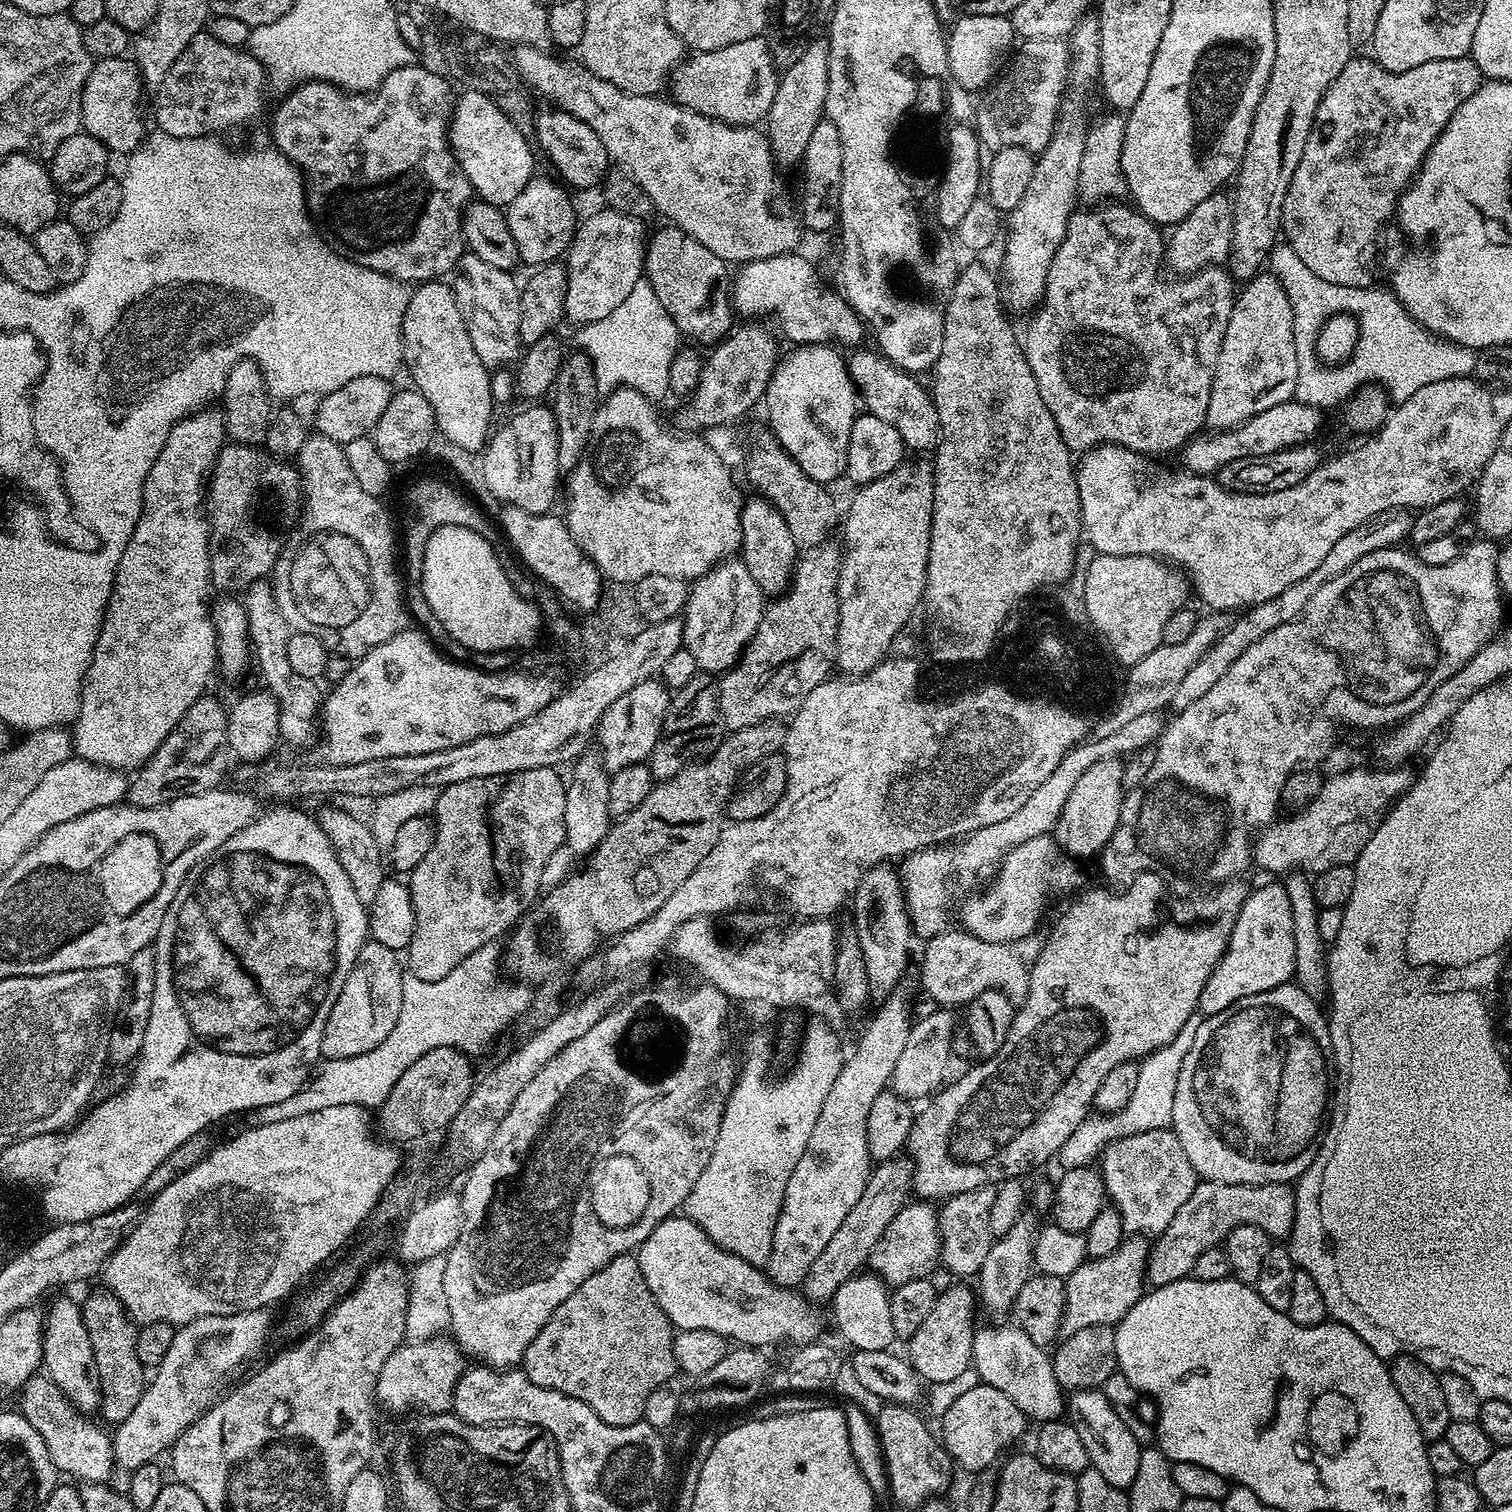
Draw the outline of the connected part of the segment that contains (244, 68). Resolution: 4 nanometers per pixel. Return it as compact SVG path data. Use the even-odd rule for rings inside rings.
M211 34L195 36L190 42L188 51L180 57L179 64L166 74L162 86L155 89L156 104L160 109L156 112L155 127L172 136L212 136L224 134L227 128L236 128L247 120L252 120L256 115L261 115L260 107L264 104L264 88L266 77L264 68L251 52L244 48L222 46L218 38Z

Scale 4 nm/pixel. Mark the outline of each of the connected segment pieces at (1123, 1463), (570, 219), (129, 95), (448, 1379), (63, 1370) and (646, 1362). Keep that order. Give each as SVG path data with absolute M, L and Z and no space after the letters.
M1083 1388L1073 1391L1070 1404L1076 1407L1074 1423L1078 1434L1082 1434L1082 1442L1086 1446L1088 1463L1098 1474L1103 1474L1110 1486L1128 1490L1138 1473L1139 1456L1142 1445L1134 1438L1134 1434L1122 1422L1120 1413L1106 1398L1103 1390Z
M540 174L533 175L532 181L525 186L522 194L518 194L518 198L514 198L514 202L507 205L510 234L514 234L521 265L543 266L559 261L572 247L572 238L578 227L576 208L572 205L571 198L563 192L565 189L555 179L552 180L547 180Z
M115 56L96 60L86 78L86 86L82 90L80 122L83 131L97 140L102 147L108 149L109 153L131 153L146 139L144 120L136 109L140 92L142 93L140 70L131 59Z
M436 1334L432 1339L405 1342L396 1349L378 1374L375 1403L384 1408L404 1408L407 1404L425 1404L425 1409L443 1412L453 1405L456 1383L466 1371L465 1353L455 1339Z
M60 1296L46 1308L44 1322L44 1363L48 1377L66 1394L78 1411L96 1414L100 1411L100 1379L90 1346L90 1334L80 1313L81 1305L68 1296Z
M632 1254L619 1256L606 1262L602 1270L590 1274L590 1278L554 1310L542 1330L538 1330L534 1342L524 1351L522 1371L529 1376L530 1382L570 1395L592 1407L602 1421L622 1427L637 1423L644 1415L646 1398L650 1398L654 1390L665 1387L672 1375L677 1375L673 1335L674 1327L646 1284L637 1257Z

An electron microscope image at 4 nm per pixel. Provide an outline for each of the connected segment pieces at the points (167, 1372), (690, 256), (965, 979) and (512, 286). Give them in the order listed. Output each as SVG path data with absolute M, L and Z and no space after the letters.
M255 1308L236 1312L233 1316L213 1316L210 1324L221 1328L221 1332L208 1337L192 1337L188 1330L177 1331L174 1342L170 1342L170 1350L166 1350L166 1358L154 1369L156 1377L145 1383L138 1406L134 1406L130 1418L115 1425L111 1441L117 1492L127 1493L132 1473L143 1464L153 1463L163 1452L165 1455L176 1439L212 1407L228 1375L267 1342L268 1331L272 1328L270 1313L268 1308Z
M664 226L646 240L644 270L646 279L658 294L658 302L685 337L719 342L733 331L729 265L718 254L706 250L690 234L675 226Z
M950 928L929 937L926 941L920 976L927 994L939 1005L967 1005L968 1002L985 993L998 989L1011 998L1013 1004L1024 1004L1029 996L1030 957L1042 946L1037 933L1026 938L1004 942L986 942L962 928Z
M465 254L460 257L460 260L455 266L454 277L456 276L456 281L451 281L450 287L456 296L456 301L458 302L458 314L462 314L462 322L466 326L466 334L470 334L470 342L474 346L474 354L478 354L478 358L484 364L485 368L489 370L500 370L505 366L508 366L508 363L515 361L517 357L521 355L522 352L522 341L520 338L520 290L521 285L516 284L515 275L512 272L507 272L506 270L498 270L498 266L489 266L486 262L482 262L482 258L471 254Z

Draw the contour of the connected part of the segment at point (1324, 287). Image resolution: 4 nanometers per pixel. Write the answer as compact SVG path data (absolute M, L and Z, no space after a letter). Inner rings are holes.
M1287 242L1277 243L1270 253L1270 272L1278 278L1278 282L1286 290L1292 307L1294 318L1294 344L1298 354L1298 382L1296 383L1295 399L1301 404L1312 404L1321 410L1332 408L1335 404L1343 405L1352 399L1365 386L1379 386L1387 392L1389 401L1399 402L1410 398L1410 394L1418 394L1422 386L1430 386L1434 382L1453 380L1459 376L1471 377L1476 371L1477 353L1470 348L1462 348L1459 344L1451 344L1432 335L1427 328L1418 323L1407 310L1400 299L1391 291L1383 292L1379 286L1359 288L1358 286L1338 286L1334 282L1326 282L1326 278L1318 278L1314 270L1306 267L1306 262L1294 254L1294 250ZM1346 315L1355 320L1359 332L1356 347L1352 355L1343 363L1329 366L1321 361L1316 343L1320 337L1320 330L1332 316Z

